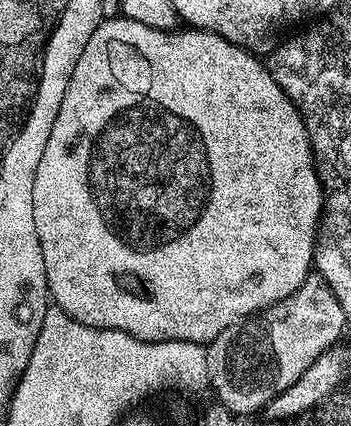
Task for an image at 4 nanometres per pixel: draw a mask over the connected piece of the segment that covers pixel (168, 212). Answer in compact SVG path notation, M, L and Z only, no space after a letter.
M106 18L98 25L95 33L91 33L91 41L87 41L83 54L79 56L79 61L75 61L75 73L71 73L71 81L67 81L67 93L63 93L63 105L59 105L59 117L55 117L55 125L51 125L51 137L47 137L43 157L39 160L39 169L35 169L31 205L35 213L35 233L39 237L39 245L43 253L43 269L49 286L49 298L56 306L63 309L63 313L67 313L83 325L122 331L139 341L151 341L152 343L155 341L187 341L208 345L215 337L219 337L219 333L223 333L223 329L240 323L242 319L247 319L250 315L258 315L260 311L265 311L271 305L291 297L291 293L295 293L295 289L299 289L299 285L303 285L303 281L314 270L313 253L317 249L317 231L323 216L325 192L321 186L321 179L317 176L317 165L313 161L313 146L299 109L287 97L287 93L279 89L275 77L271 77L268 66L258 56L250 55L239 45L210 31L196 29L160 31L151 29L151 25L143 25L134 19L116 18Z

